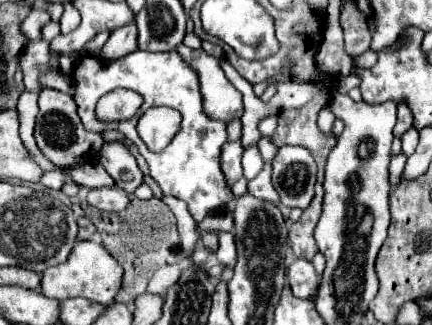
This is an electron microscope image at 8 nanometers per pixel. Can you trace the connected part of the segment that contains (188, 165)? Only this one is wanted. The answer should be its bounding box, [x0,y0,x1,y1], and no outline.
[73,49,235,223]

